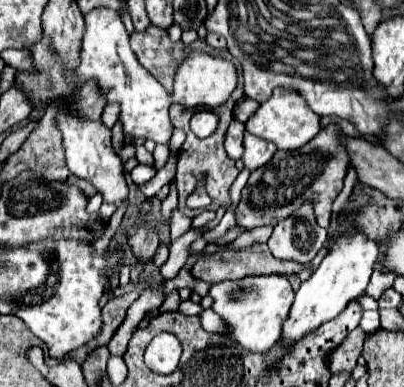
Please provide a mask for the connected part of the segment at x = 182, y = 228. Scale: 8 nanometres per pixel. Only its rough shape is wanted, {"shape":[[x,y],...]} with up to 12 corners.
{"shape":[[176,208],[171,216],[170,238],[188,231],[192,220]]}

